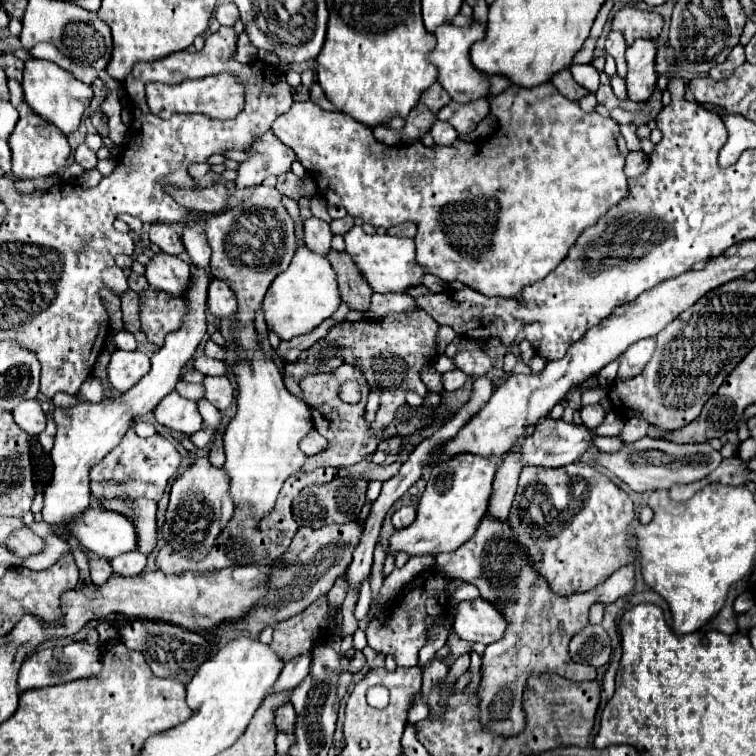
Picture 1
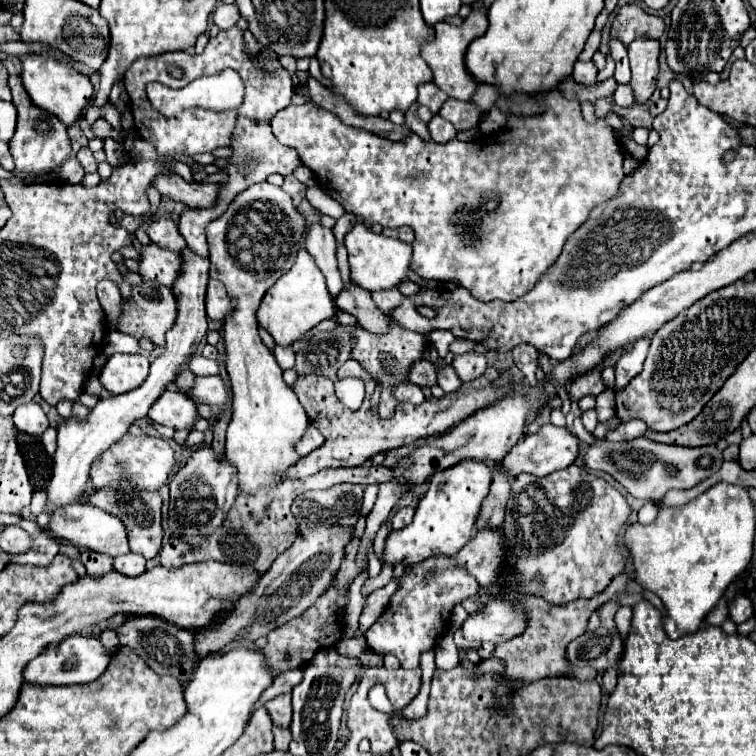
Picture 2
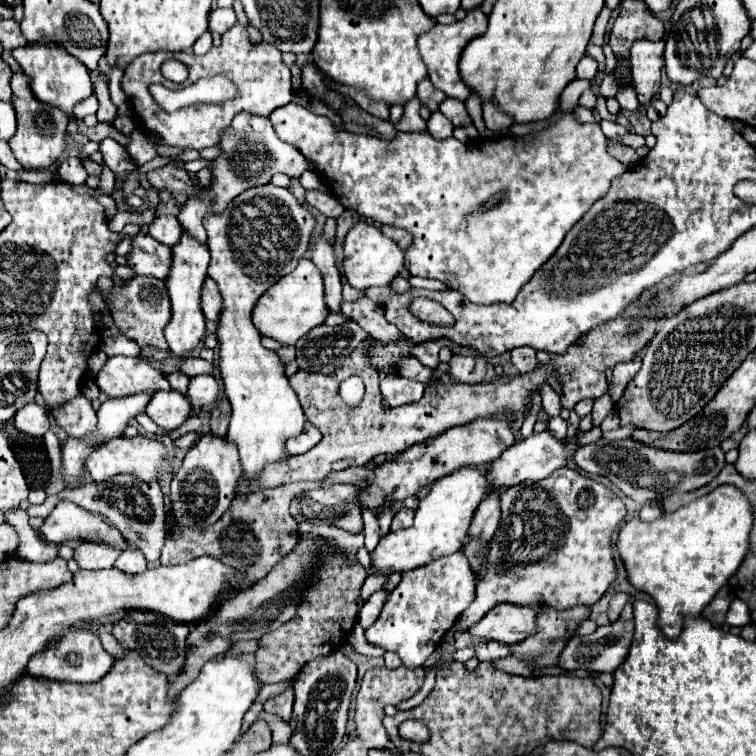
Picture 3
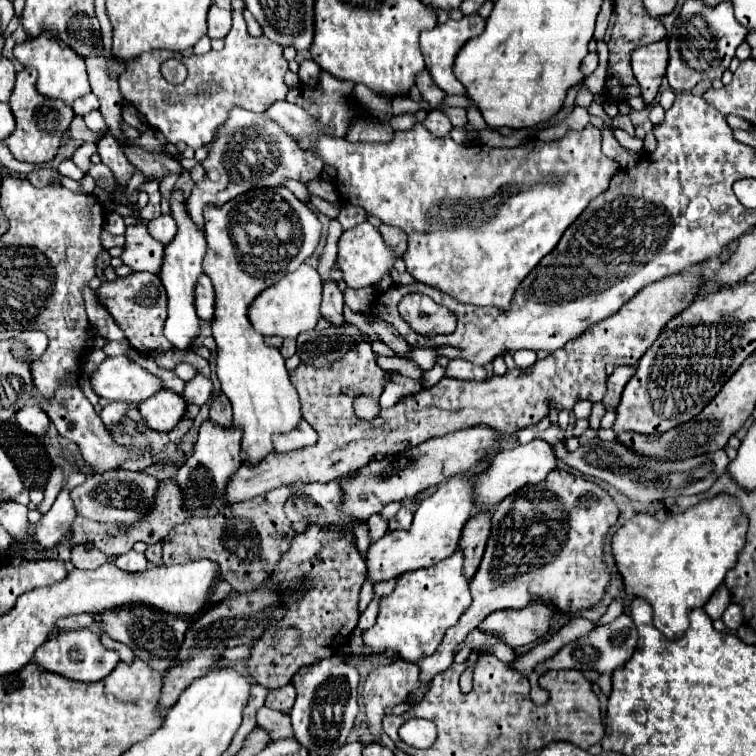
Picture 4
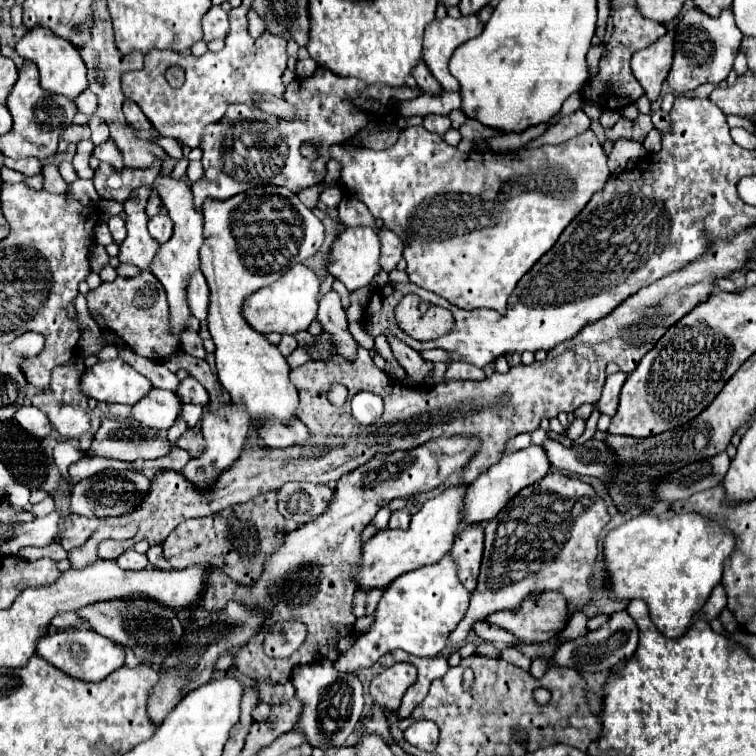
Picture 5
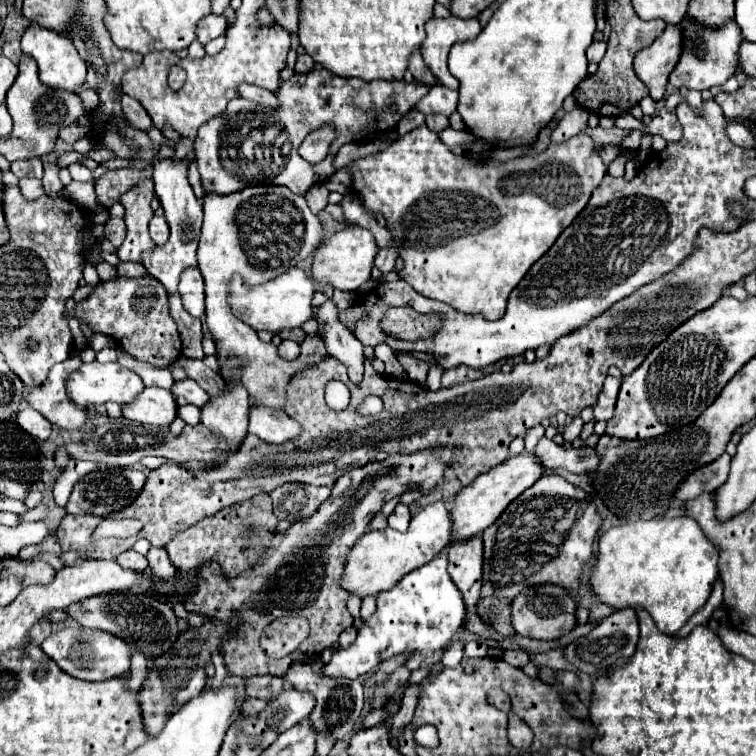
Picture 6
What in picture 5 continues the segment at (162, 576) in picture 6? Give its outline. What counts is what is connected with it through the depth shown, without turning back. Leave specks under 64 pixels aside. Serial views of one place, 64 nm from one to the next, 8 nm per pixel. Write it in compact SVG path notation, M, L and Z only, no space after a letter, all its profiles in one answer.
M150 546L150 550L146 552L146 556L148 556L148 560L150 560L150 564L152 564L154 568L164 568L164 570L172 568L172 566L168 564L168 560L164 560L162 546Z

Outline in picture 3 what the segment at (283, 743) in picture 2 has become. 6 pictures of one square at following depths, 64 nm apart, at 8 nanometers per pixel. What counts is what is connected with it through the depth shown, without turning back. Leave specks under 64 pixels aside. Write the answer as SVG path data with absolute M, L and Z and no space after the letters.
M262 710L262 718L272 730L272 742L274 744L288 744L292 736L292 729L288 722L280 720L280 716L272 716Z

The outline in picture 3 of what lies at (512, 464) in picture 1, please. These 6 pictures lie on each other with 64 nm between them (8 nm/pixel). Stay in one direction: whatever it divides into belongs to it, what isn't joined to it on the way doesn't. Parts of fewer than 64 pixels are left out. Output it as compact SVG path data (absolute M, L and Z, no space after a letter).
M490 492L480 502L480 508L472 518L472 524L468 528L468 538L484 540L484 544L490 542L492 534L498 528L498 520L500 520L500 492Z

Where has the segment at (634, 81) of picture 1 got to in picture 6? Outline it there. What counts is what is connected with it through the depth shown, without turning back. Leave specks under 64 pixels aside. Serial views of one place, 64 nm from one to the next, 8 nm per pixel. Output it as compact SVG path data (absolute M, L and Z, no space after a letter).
M666 26L664 32L644 50L640 50L634 58L634 70L638 78L650 88L650 96L654 100L662 100L668 76L676 68L676 60L680 60L682 48L682 28Z

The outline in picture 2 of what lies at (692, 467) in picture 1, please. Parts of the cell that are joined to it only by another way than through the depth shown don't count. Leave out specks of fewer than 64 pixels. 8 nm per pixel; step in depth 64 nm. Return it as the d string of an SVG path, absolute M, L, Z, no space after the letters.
M634 438L628 442L610 442L600 440L590 446L584 454L584 466L590 470L602 470L610 474L616 482L620 482L628 494L638 500L662 500L668 490L686 490L694 488L708 476L720 470L724 462L722 452L716 446L702 448L684 448L684 446L668 446L658 444L648 438Z

